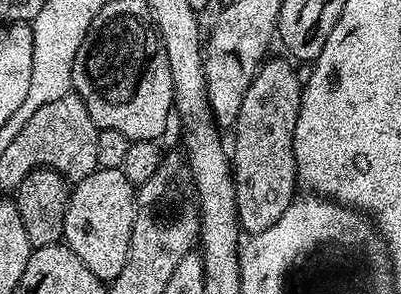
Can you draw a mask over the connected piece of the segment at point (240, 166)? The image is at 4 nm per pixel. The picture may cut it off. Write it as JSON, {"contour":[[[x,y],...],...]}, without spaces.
{"contour":[[[268,57],[259,67],[253,84],[249,84],[245,92],[245,100],[241,100],[241,112],[237,112],[233,127],[235,147],[230,147],[229,157],[235,175],[235,207],[239,213],[239,225],[248,235],[260,234],[265,232],[265,228],[273,228],[273,224],[285,216],[285,208],[289,208],[297,197],[295,129],[301,108],[303,82],[295,75],[296,67],[286,57],[283,58]]]}

